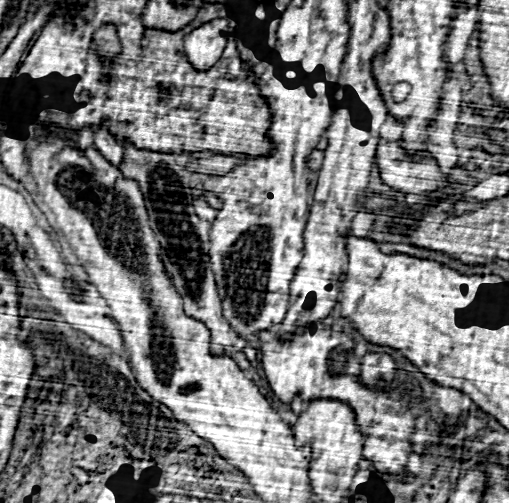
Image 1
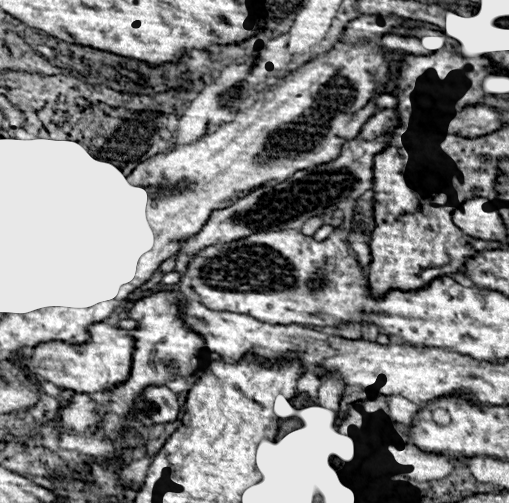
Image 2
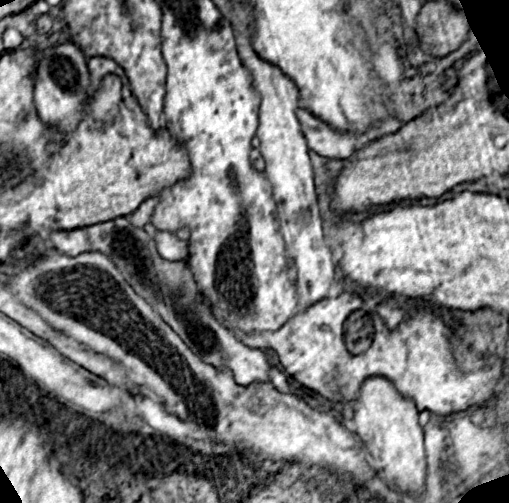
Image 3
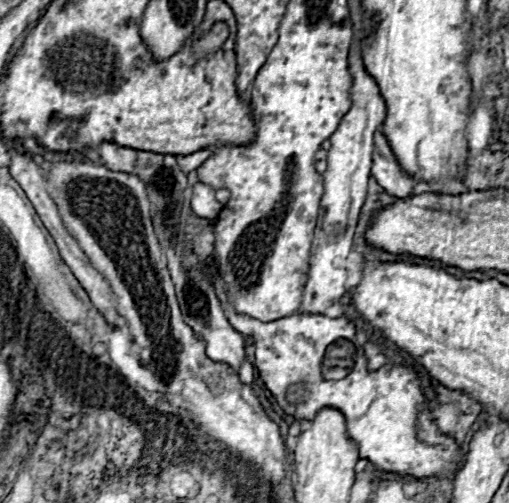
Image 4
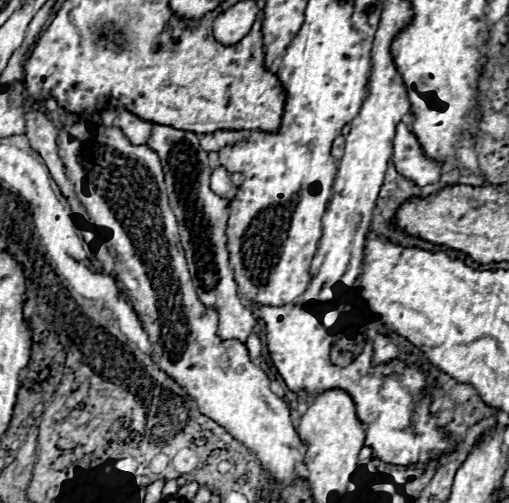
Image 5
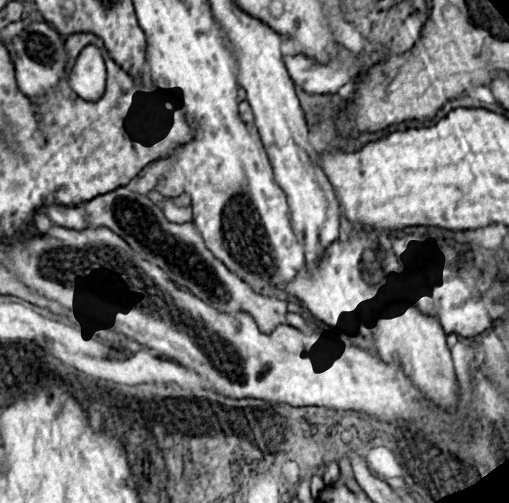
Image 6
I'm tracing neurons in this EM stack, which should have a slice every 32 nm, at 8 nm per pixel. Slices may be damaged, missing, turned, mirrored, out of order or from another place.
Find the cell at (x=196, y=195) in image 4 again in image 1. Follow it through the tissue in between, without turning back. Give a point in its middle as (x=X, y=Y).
(x=205, y=212)

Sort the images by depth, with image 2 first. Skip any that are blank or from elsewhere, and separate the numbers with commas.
2, 1, 6, 5, 3, 4

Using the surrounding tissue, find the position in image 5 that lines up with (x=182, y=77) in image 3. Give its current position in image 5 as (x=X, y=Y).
(x=313, y=38)

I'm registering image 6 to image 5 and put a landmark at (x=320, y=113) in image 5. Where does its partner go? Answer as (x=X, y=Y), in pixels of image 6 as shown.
(x=212, y=95)

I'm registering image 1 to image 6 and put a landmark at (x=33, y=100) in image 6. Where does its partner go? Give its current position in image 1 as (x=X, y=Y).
(x=147, y=34)

